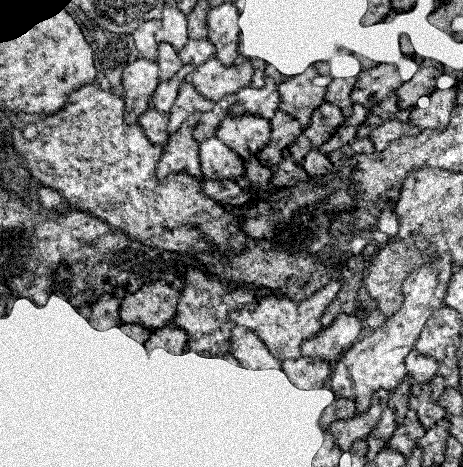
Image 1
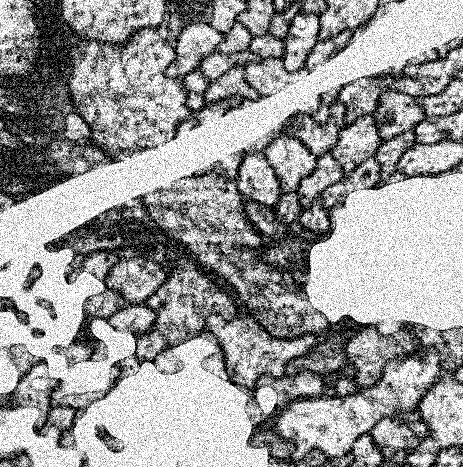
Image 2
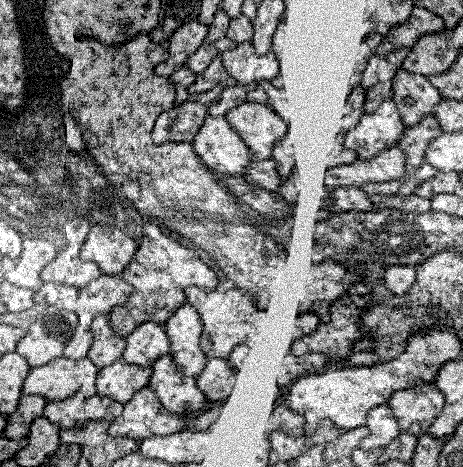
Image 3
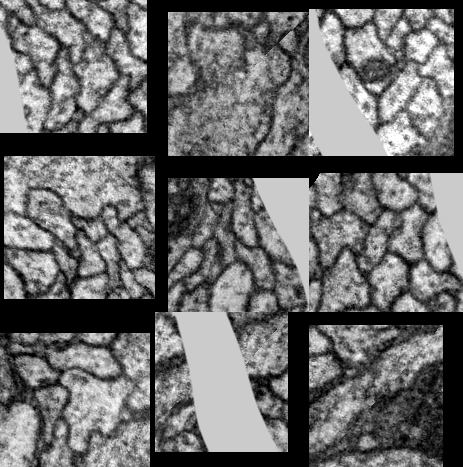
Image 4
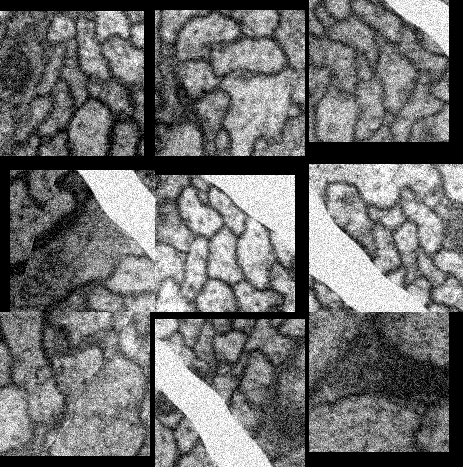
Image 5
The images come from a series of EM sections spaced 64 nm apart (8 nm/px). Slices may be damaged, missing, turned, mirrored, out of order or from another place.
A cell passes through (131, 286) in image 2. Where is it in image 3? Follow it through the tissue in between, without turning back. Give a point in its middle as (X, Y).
(110, 248)

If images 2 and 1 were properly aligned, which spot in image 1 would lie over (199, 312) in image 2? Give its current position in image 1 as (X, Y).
(225, 312)

